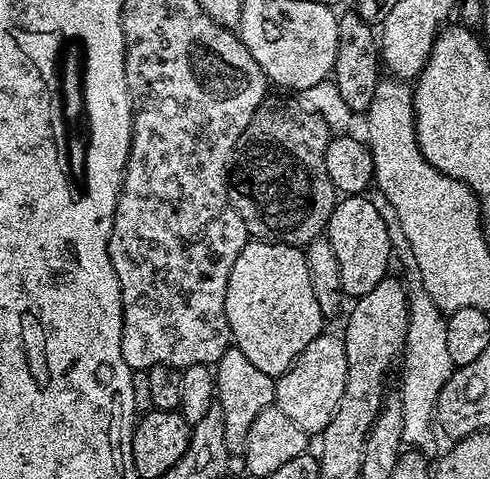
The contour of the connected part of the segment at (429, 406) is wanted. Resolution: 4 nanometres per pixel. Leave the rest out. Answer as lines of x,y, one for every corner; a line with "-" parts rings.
405,249
403,253
404,255
400,258
400,266
404,269
402,278
408,287
408,328
406,330
404,353
402,355
402,367
404,366
404,371
400,374
401,382
398,397
402,404
402,412
404,413
404,427
402,428
402,432
410,432
414,438
422,438
424,434
434,433
436,401
446,384
446,380
450,380
454,367
450,360
450,351
446,348
446,324
448,323
448,319
445,311
440,310
438,304
434,304
434,300
430,300
430,292
426,292
426,288
422,284
422,272
418,272
418,264
414,260
414,252

